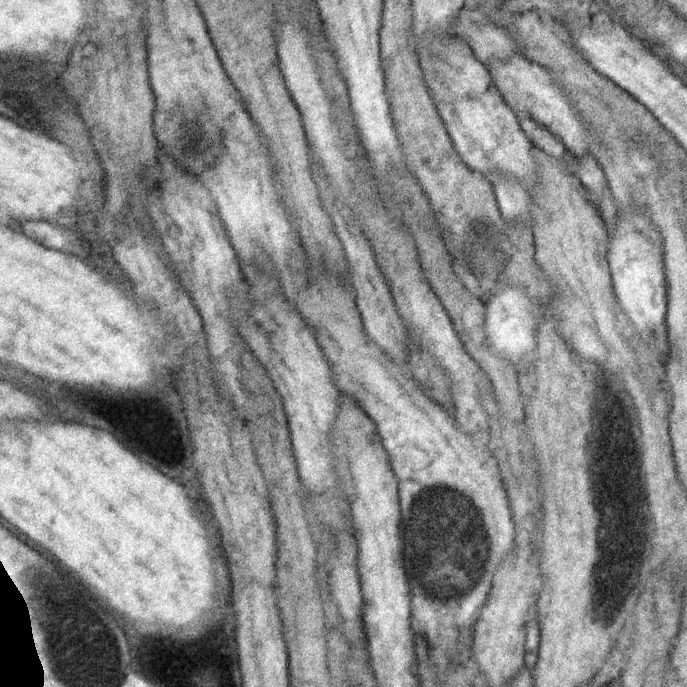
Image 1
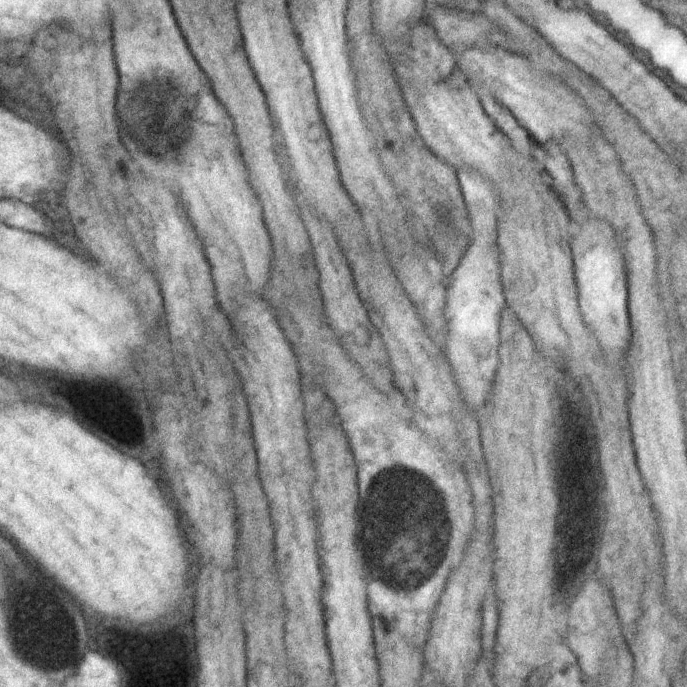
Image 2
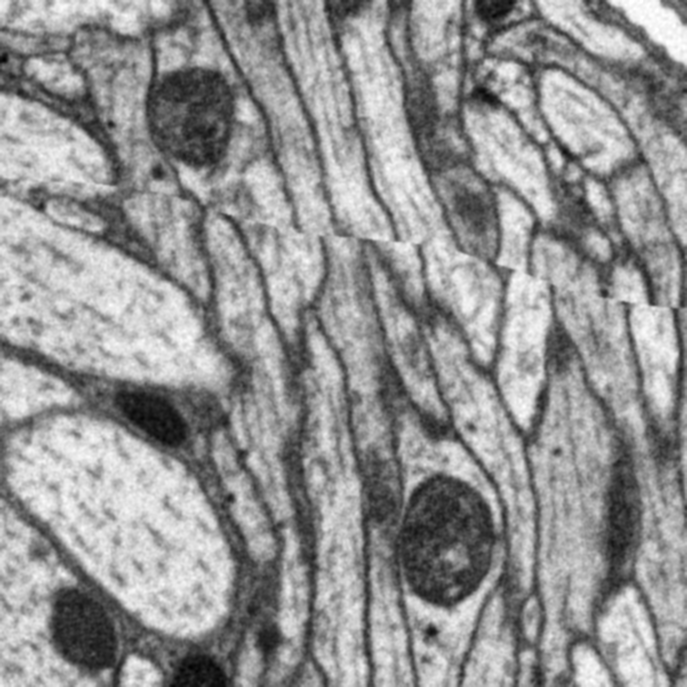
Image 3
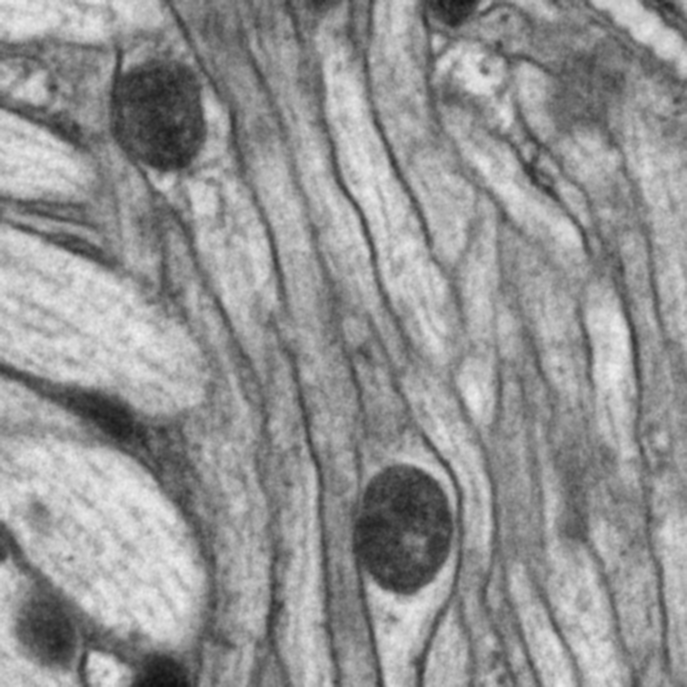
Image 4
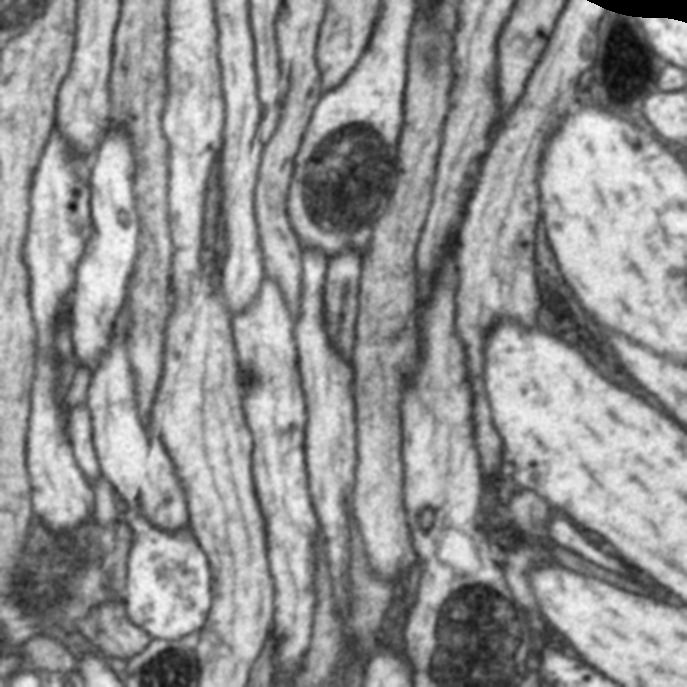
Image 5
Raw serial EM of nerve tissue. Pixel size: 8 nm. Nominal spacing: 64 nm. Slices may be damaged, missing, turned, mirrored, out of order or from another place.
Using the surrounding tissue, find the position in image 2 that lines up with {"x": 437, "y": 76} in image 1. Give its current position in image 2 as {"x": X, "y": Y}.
{"x": 402, "y": 59}

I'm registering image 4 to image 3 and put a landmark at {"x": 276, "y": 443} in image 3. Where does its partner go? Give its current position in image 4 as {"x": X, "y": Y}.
{"x": 231, "y": 437}

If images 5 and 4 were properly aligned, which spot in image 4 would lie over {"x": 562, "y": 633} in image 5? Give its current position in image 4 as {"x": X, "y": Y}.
{"x": 80, "y": 144}

